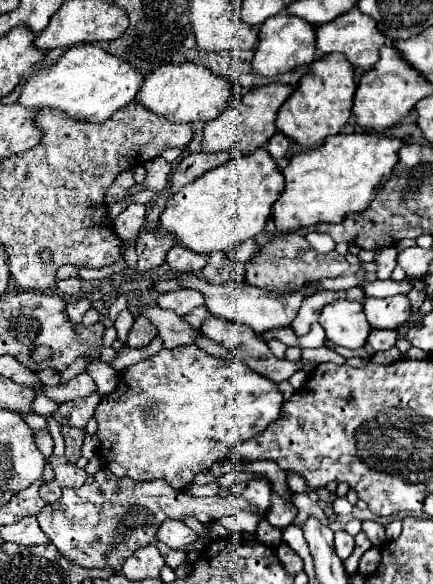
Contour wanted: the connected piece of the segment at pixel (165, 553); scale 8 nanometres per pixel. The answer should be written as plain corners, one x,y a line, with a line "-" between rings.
157,542
157,548
159,548
159,552
161,552
161,556
165,558
165,564
169,566
169,568
177,568
179,564
183,564
185,562
185,552
181,552
181,550
171,550
167,544
161,544
161,542

